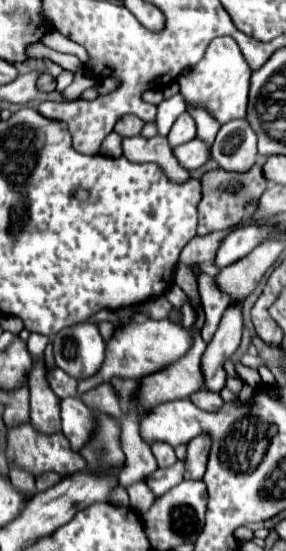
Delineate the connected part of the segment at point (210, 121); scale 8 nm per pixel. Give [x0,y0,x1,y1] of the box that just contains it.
[189,107,219,149]

